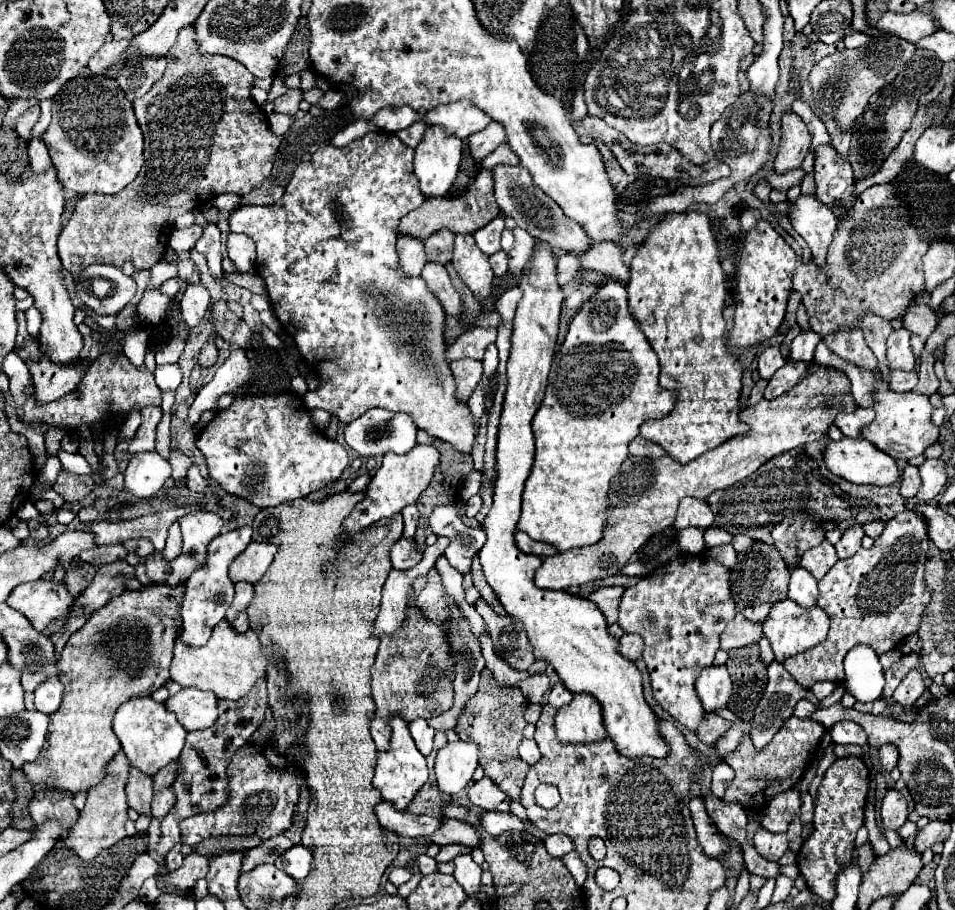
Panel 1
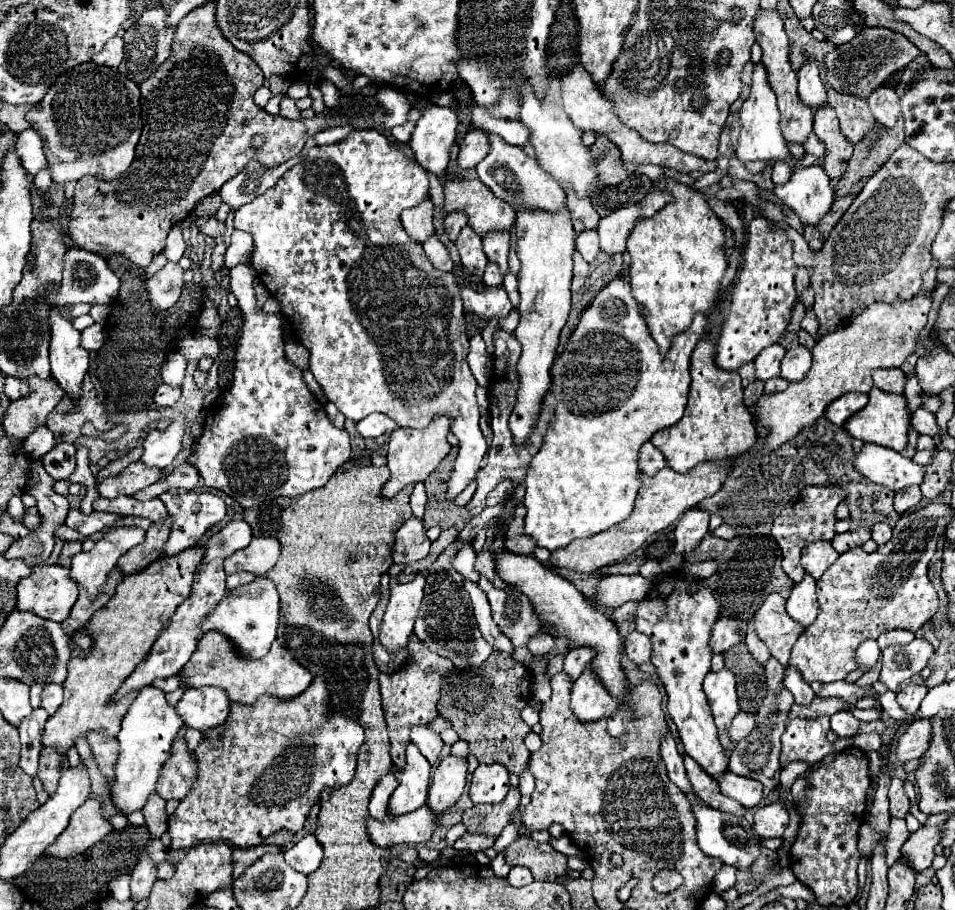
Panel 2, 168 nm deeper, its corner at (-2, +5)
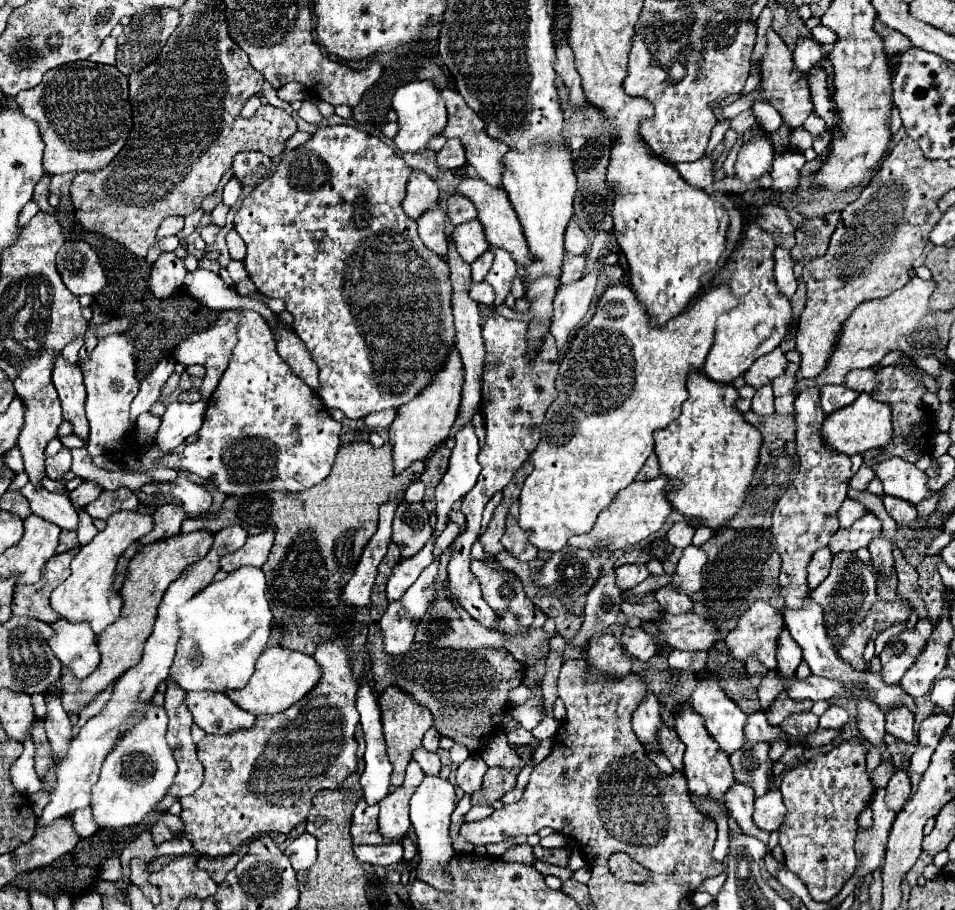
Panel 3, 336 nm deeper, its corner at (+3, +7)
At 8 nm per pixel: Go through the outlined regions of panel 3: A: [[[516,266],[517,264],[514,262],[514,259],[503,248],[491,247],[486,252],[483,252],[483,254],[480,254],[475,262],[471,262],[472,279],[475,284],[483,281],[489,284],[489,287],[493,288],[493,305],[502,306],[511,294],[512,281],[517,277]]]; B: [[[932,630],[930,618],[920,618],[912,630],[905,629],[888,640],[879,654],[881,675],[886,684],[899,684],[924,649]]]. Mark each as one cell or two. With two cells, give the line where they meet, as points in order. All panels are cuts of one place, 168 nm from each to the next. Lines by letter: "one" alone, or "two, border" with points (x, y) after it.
A: two, border (489, 248), (493, 254), (493, 259), (487, 274), (483, 278), (484, 280)
B: one

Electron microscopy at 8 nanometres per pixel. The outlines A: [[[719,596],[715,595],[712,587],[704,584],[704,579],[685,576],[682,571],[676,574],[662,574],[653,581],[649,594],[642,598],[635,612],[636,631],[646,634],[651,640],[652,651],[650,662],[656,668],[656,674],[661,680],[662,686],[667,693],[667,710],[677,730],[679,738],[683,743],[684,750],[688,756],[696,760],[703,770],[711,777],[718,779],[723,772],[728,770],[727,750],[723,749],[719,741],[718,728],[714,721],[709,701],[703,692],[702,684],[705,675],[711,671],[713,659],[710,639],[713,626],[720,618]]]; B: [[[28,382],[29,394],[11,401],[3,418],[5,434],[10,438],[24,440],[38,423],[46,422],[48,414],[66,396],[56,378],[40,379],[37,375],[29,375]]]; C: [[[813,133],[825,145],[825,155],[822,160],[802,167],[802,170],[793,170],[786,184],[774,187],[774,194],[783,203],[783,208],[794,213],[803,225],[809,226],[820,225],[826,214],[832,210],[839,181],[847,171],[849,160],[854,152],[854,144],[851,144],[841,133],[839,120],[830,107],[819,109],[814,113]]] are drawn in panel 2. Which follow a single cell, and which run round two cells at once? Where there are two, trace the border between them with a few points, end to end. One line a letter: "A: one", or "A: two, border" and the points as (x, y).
A: one
B: one
C: two, border (820, 161), (821, 169), (828, 177), (829, 184), (835, 190)

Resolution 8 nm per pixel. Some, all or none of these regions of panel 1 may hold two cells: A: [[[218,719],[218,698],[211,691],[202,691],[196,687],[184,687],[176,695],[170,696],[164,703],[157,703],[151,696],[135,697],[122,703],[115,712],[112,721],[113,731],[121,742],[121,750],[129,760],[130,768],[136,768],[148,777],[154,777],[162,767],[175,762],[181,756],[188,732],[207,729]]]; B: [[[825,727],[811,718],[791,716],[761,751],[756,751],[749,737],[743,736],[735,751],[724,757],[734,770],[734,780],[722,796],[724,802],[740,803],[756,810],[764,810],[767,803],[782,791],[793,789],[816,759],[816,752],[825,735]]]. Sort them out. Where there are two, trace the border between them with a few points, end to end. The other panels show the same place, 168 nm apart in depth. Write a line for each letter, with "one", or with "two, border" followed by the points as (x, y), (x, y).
A: two, border (165, 702), (166, 708), (176, 717), (187, 732)
B: one

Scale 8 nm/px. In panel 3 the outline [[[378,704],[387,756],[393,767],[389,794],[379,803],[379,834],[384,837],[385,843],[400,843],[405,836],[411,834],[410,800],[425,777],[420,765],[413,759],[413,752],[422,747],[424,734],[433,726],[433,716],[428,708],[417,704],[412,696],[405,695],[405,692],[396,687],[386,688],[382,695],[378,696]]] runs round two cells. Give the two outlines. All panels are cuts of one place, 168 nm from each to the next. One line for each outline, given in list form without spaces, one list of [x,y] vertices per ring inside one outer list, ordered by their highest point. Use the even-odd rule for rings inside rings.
[[[396,687],[386,688],[382,695],[378,696],[378,704],[381,711],[387,756],[393,767],[389,786],[389,793],[391,793],[404,783],[406,767],[413,759],[413,752],[422,747],[424,734],[433,726],[433,716],[428,708],[417,704],[412,696],[405,695],[405,692]]]
[[[411,760],[405,770],[404,783],[379,803],[379,834],[385,843],[400,843],[411,834],[410,800],[424,779],[420,765]]]

